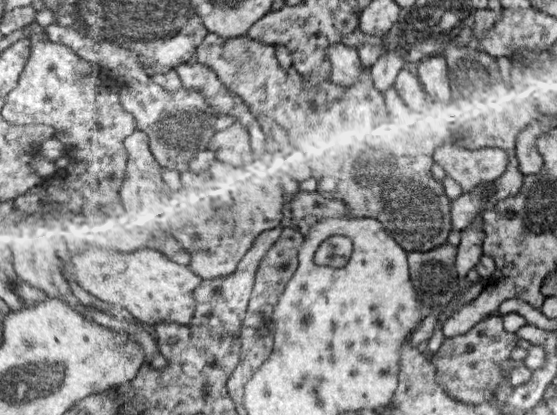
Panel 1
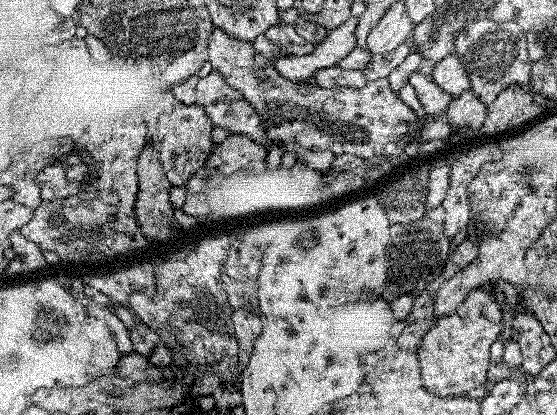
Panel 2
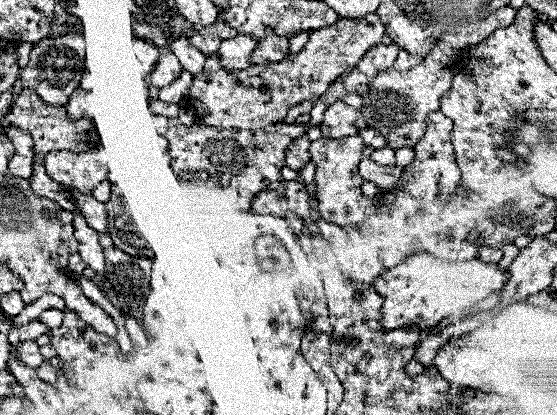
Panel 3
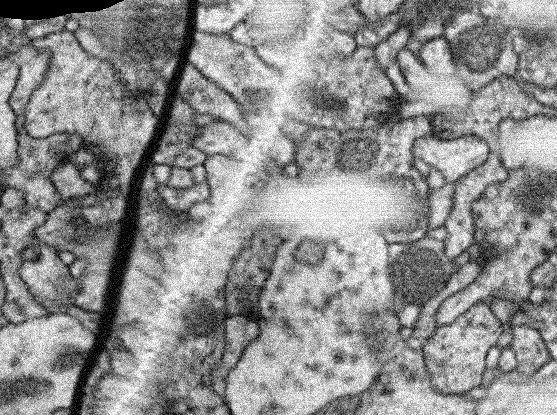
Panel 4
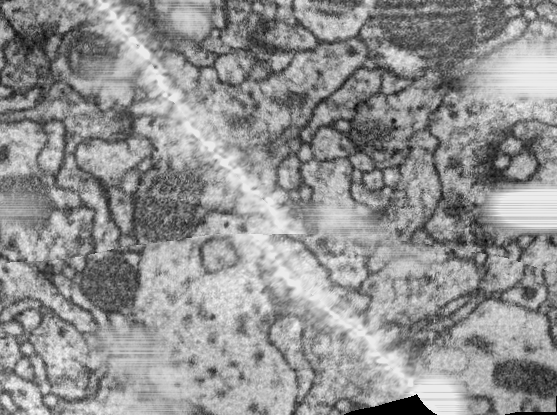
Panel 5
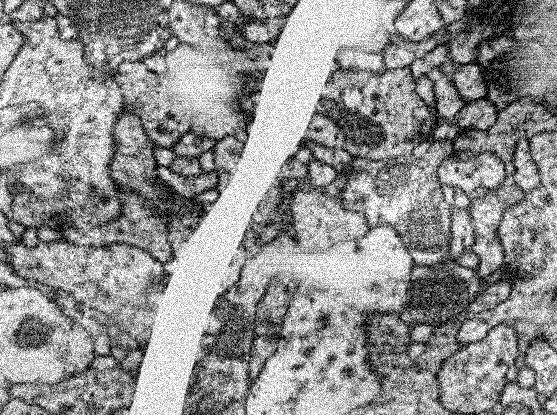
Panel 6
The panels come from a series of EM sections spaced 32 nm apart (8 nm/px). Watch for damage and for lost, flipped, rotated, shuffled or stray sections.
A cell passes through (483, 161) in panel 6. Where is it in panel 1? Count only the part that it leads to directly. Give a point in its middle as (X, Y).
(468, 167)

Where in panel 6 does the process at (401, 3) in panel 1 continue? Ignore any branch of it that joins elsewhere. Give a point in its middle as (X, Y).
(453, 6)

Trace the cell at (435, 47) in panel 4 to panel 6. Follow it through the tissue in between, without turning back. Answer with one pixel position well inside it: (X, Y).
(467, 78)

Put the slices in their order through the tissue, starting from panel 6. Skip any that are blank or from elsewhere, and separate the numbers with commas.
6, 2, 4, 5, 3, 1

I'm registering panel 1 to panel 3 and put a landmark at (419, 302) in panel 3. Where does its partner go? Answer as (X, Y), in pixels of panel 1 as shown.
(153, 297)

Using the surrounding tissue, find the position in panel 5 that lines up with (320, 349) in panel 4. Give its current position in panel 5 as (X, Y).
(208, 355)

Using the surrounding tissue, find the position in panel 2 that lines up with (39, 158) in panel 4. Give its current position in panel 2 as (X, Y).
(29, 161)

